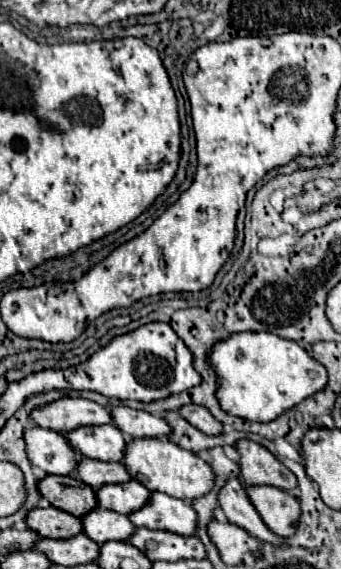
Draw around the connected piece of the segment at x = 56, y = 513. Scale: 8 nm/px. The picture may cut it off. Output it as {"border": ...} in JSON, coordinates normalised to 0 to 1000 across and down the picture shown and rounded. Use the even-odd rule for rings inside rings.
{"border":[[[103,891],[79,902],[73,919],[91,933],[150,947],[202,947],[243,933],[232,909],[179,898],[167,891],[132,891],[132,895]]]}

